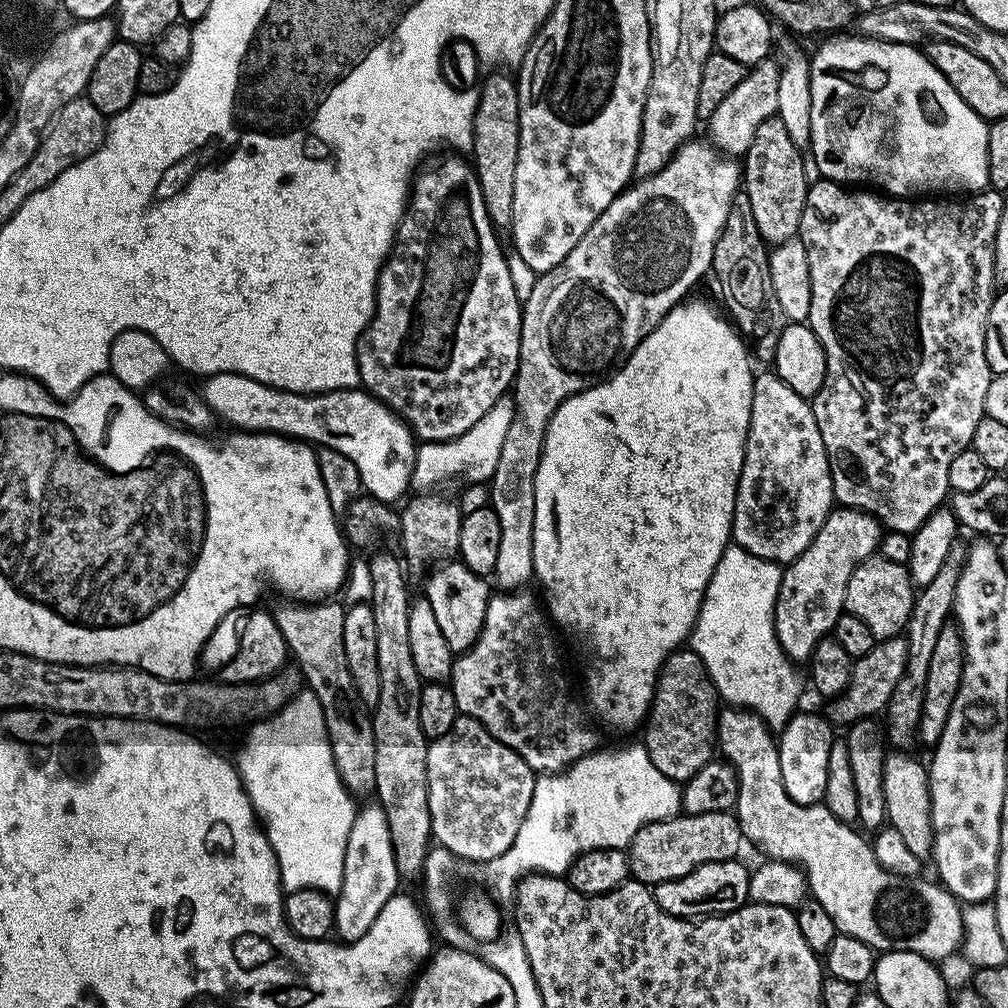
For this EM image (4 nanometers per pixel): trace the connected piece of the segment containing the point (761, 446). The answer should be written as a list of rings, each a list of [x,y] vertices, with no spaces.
[[[775,371],[759,373],[752,382],[750,426],[731,539],[758,558],[787,566],[810,546],[833,507],[832,471],[811,403],[794,394]]]

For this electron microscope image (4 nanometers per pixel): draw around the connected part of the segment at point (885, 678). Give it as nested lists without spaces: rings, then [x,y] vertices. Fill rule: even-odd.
[[[903,635],[891,636],[889,640],[877,642],[870,654],[855,657],[848,689],[829,703],[832,705],[826,711],[827,719],[833,725],[847,726],[879,717],[879,712],[881,715],[888,707],[890,694],[894,694],[894,686],[898,686],[898,678],[902,678],[902,670],[906,670],[907,649],[908,641]]]

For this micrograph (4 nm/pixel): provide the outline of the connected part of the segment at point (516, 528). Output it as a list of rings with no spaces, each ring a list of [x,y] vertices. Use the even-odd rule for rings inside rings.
[[[693,138],[678,149],[672,161],[666,166],[662,166],[662,170],[658,170],[658,174],[637,179],[623,192],[618,193],[614,202],[610,202],[610,206],[606,206],[606,210],[602,210],[602,214],[596,219],[594,226],[590,226],[590,230],[586,230],[586,234],[582,234],[578,246],[574,246],[574,250],[570,250],[570,254],[566,254],[566,258],[562,258],[562,262],[558,266],[554,266],[549,272],[542,272],[537,275],[534,290],[530,290],[530,298],[523,301],[522,304],[520,361],[514,381],[516,414],[510,422],[510,430],[506,430],[506,438],[502,441],[502,454],[498,454],[498,466],[490,481],[490,487],[492,487],[490,507],[494,510],[494,514],[498,514],[498,526],[502,526],[502,539],[498,545],[498,562],[494,562],[494,570],[492,571],[497,589],[523,589],[527,585],[524,583],[528,579],[531,581],[534,576],[534,478],[538,474],[538,462],[542,458],[542,446],[544,445],[544,435],[548,429],[549,417],[554,414],[554,410],[558,410],[558,406],[562,402],[566,402],[566,398],[594,387],[600,381],[608,379],[616,369],[622,367],[628,361],[631,352],[652,333],[654,326],[658,326],[662,322],[662,318],[666,318],[668,311],[681,303],[691,293],[688,291],[704,275],[706,277],[709,275],[714,258],[714,246],[718,242],[718,234],[722,234],[726,214],[730,214],[730,202],[734,202],[734,198],[737,192],[741,191],[741,188],[741,165],[735,159],[721,154],[711,143],[705,142],[703,144],[700,138]]]

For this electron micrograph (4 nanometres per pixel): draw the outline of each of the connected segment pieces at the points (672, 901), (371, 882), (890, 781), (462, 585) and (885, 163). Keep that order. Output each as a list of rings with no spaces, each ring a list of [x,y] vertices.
[[[739,859],[710,862],[690,870],[682,878],[667,880],[655,885],[654,895],[658,906],[672,916],[686,916],[689,918],[703,918],[705,916],[719,916],[725,912],[733,912],[749,903],[748,878],[749,869],[740,865]]]
[[[368,802],[356,813],[354,822],[346,838],[346,858],[342,886],[335,897],[336,923],[335,935],[341,941],[351,942],[362,938],[370,926],[374,926],[374,918],[382,914],[382,906],[397,895],[402,881],[398,874],[398,866],[394,862],[394,846],[390,838],[390,822],[386,822],[386,814],[378,802]]]
[[[892,750],[884,757],[884,777],[882,786],[886,792],[887,823],[906,841],[906,846],[921,862],[932,855],[934,830],[932,829],[932,803],[928,789],[928,770],[907,751]]]
[[[459,562],[441,563],[439,566],[433,567],[427,576],[428,585],[425,586],[423,595],[434,609],[438,626],[441,628],[450,650],[453,654],[468,651],[474,646],[484,625],[490,595],[489,581],[483,576],[474,574],[465,564]]]
[[[836,34],[825,39],[820,49],[810,56],[810,153],[821,177],[835,180],[845,186],[871,186],[881,193],[893,198],[924,198],[929,194],[971,194],[985,191],[989,187],[988,159],[986,158],[986,142],[988,141],[989,121],[978,115],[962,98],[958,98],[958,90],[942,78],[942,74],[933,66],[919,47],[911,44],[891,44],[885,40],[872,40],[868,36]]]

